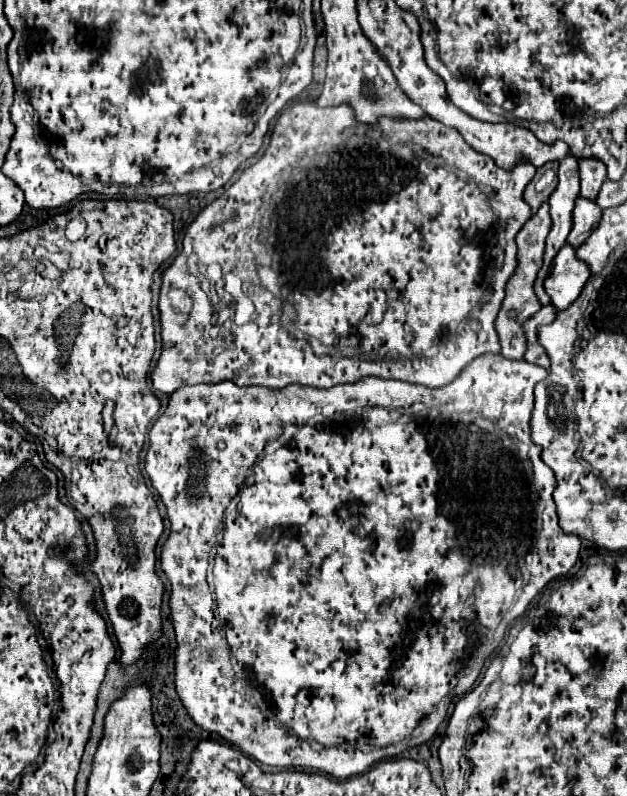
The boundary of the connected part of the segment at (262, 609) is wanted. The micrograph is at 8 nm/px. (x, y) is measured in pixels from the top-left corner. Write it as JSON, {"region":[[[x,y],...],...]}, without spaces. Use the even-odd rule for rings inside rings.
{"region":[[[485,353],[485,355],[481,355],[481,357],[477,357],[477,359],[475,359],[475,361],[473,361],[473,363],[471,363],[471,365],[469,365],[469,367],[467,367],[467,371],[465,371],[465,373],[461,373],[461,375],[459,375],[459,377],[457,377],[457,379],[455,379],[455,381],[453,381],[453,383],[449,383],[449,385],[445,385],[445,387],[441,387],[441,389],[431,389],[431,387],[423,387],[423,385],[413,385],[413,383],[403,383],[403,381],[385,381],[385,379],[379,379],[379,377],[365,377],[365,379],[359,379],[359,381],[355,381],[355,383],[347,383],[347,385],[337,385],[337,387],[333,387],[333,389],[313,389],[313,387],[295,387],[295,385],[293,385],[293,387],[285,387],[285,391],[265,391],[265,387],[237,387],[237,385],[235,385],[235,383],[217,383],[217,385],[197,385],[197,387],[181,387],[181,389],[179,389],[179,391],[175,391],[175,393],[173,393],[173,395],[171,395],[171,397],[169,397],[169,405],[167,405],[167,409],[165,409],[165,411],[163,411],[163,415],[161,415],[161,417],[159,417],[159,419],[157,419],[157,421],[155,421],[155,425],[153,425],[153,427],[151,427],[151,431],[149,431],[149,449],[147,449],[147,455],[145,455],[145,471],[147,471],[147,475],[149,475],[149,479],[151,479],[151,483],[153,483],[153,487],[155,487],[155,491],[157,491],[157,493],[159,493],[159,497],[161,497],[161,501],[163,501],[163,503],[165,503],[165,507],[167,507],[167,515],[169,515],[169,521],[171,521],[171,535],[169,535],[169,539],[167,539],[167,541],[165,541],[165,545],[163,545],[163,553],[161,553],[161,567],[163,567],[163,571],[165,571],[165,573],[167,573],[167,577],[169,577],[169,581],[171,581],[171,599],[169,599],[169,605],[171,605],[171,615],[173,615],[173,625],[175,625],[175,633],[177,633],[177,657],[175,657],[175,669],[177,669],[177,671],[175,671],[175,685],[177,685],[177,693],[179,693],[179,697],[181,697],[181,701],[183,701],[183,705],[185,705],[185,709],[187,709],[187,713],[189,713],[189,715],[191,715],[191,719],[193,719],[193,721],[195,721],[195,723],[197,723],[197,725],[199,725],[199,727],[201,727],[201,729],[205,729],[205,731],[209,731],[209,733],[217,733],[217,735],[219,735],[219,737],[221,737],[221,739],[225,739],[225,741],[227,741],[227,743],[231,743],[231,745],[235,745],[235,747],[239,747],[239,749],[241,749],[241,751],[243,751],[243,753],[247,753],[247,755],[249,755],[249,757],[253,757],[253,759],[257,759],[257,761],[259,761],[259,763],[263,763],[263,765],[269,765],[269,767],[279,767],[279,769],[313,769],[313,771],[321,771],[321,773],[327,773],[327,775],[331,775],[331,777],[335,777],[335,779],[349,779],[349,777],[351,777],[351,775],[357,775],[357,773],[363,773],[363,771],[366,771],[366,770],[368,770],[368,769],[367,769],[367,768],[369,768],[369,767],[370,767],[370,766],[372,766],[372,765],[373,765],[373,764],[374,764],[374,763],[375,763],[375,762],[376,762],[376,761],[379,761],[379,760],[380,760],[380,759],[387,759],[387,758],[393,758],[393,757],[395,757],[395,755],[398,755],[398,754],[401,754],[401,753],[402,753],[402,752],[403,752],[403,751],[405,751],[405,750],[406,750],[406,749],[407,749],[407,748],[409,748],[409,747],[413,747],[413,746],[418,746],[418,745],[421,745],[421,744],[422,744],[422,743],[425,743],[425,742],[427,742],[427,741],[429,741],[429,740],[430,740],[430,739],[431,739],[431,737],[433,737],[433,736],[434,736],[434,735],[435,735],[435,734],[436,734],[436,733],[437,733],[437,729],[439,729],[439,725],[441,725],[441,723],[443,723],[443,719],[445,719],[445,716],[446,716],[446,713],[447,713],[447,709],[448,709],[448,707],[449,707],[449,704],[450,704],[450,702],[451,702],[451,700],[452,700],[452,697],[453,697],[453,696],[454,696],[454,695],[455,695],[455,693],[457,693],[457,692],[458,692],[458,693],[459,693],[459,694],[465,694],[465,693],[466,693],[466,692],[467,692],[467,691],[469,691],[469,689],[470,689],[470,688],[471,688],[471,689],[472,689],[472,687],[473,687],[473,685],[474,685],[474,683],[475,683],[475,681],[476,681],[476,680],[477,680],[477,678],[478,678],[478,676],[479,676],[479,673],[480,673],[480,671],[481,671],[481,668],[482,668],[482,667],[483,667],[483,665],[484,665],[484,662],[485,662],[485,659],[487,659],[487,657],[489,657],[489,656],[490,656],[490,655],[492,655],[492,654],[493,654],[493,653],[494,653],[494,652],[495,652],[495,650],[496,650],[496,649],[497,649],[497,647],[498,647],[498,646],[499,646],[499,644],[500,644],[500,643],[501,643],[501,642],[502,642],[502,640],[503,640],[503,639],[504,639],[504,636],[505,636],[505,633],[506,633],[506,630],[507,630],[507,629],[508,629],[508,628],[509,628],[509,627],[510,627],[510,626],[511,626],[511,625],[512,625],[512,623],[513,623],[513,621],[514,621],[514,620],[515,620],[515,619],[517,619],[517,618],[518,618],[518,617],[520,617],[520,616],[522,616],[522,615],[523,615],[523,614],[524,614],[524,613],[525,613],[525,612],[526,612],[526,611],[527,611],[527,610],[528,610],[528,607],[529,607],[529,605],[530,605],[530,603],[531,603],[531,599],[533,599],[533,597],[535,597],[535,595],[537,595],[537,593],[540,593],[540,592],[541,592],[541,589],[543,589],[543,587],[545,587],[545,585],[547,585],[547,583],[549,583],[549,581],[551,581],[551,579],[555,579],[555,577],[559,577],[559,575],[565,575],[565,573],[567,573],[567,571],[569,571],[569,569],[571,569],[571,567],[573,567],[573,565],[575,565],[575,561],[577,561],[577,557],[579,557],[579,549],[581,549],[581,539],[577,539],[577,535],[569,535],[569,533],[565,533],[565,531],[563,531],[563,529],[561,529],[561,527],[559,527],[559,523],[557,523],[557,521],[559,521],[559,517],[557,517],[557,513],[555,513],[555,501],[553,501],[553,490],[554,490],[554,489],[555,489],[555,475],[554,475],[554,473],[553,473],[553,471],[552,471],[552,470],[551,470],[551,469],[550,469],[550,468],[549,468],[549,467],[547,467],[547,465],[545,465],[545,463],[543,463],[543,461],[541,461],[541,457],[539,457],[539,447],[535,447],[535,443],[533,443],[533,441],[531,441],[531,437],[529,437],[529,421],[531,421],[531,411],[533,411],[533,389],[535,389],[535,385],[537,385],[537,383],[539,383],[539,381],[541,381],[541,379],[545,379],[545,375],[547,375],[547,371],[545,371],[545,369],[541,369],[541,367],[539,367],[539,365],[533,365],[533,363],[527,363],[527,361],[513,361],[513,359],[507,359],[507,357],[503,357],[503,355],[499,355],[499,353]],[[287,425],[291,425],[291,427],[293,427],[293,429],[291,429],[291,433],[293,433],[293,435],[291,435],[291,439],[287,439],[287,443],[285,443],[285,441],[283,441],[283,445],[279,445],[279,447],[277,447],[277,449],[275,449],[275,451],[271,451],[271,453],[265,453],[265,455],[263,455],[263,457],[261,457],[261,461],[257,461],[257,457],[259,457],[259,455],[261,455],[261,453],[263,453],[263,449],[265,449],[265,447],[267,447],[267,445],[271,445],[271,443],[273,443],[273,441],[277,441],[277,439],[279,439],[279,437],[283,437],[283,435],[285,435],[285,427],[287,427]],[[369,439],[373,439],[373,445],[375,445],[375,447],[373,447],[373,449],[369,449]],[[255,461],[257,461],[257,471],[261,471],[261,479],[257,479],[257,485],[259,485],[259,487],[257,487],[257,503],[247,503],[247,505],[245,505],[245,503],[239,503],[239,507],[237,507],[237,511],[229,511],[229,513],[227,513],[227,515],[225,515],[225,509],[227,509],[227,507],[229,507],[229,503],[231,503],[231,495],[229,495],[229,493],[237,493],[237,479],[241,479],[241,471],[249,471],[249,469],[251,469],[251,465],[253,465],[253,463],[255,463]],[[223,515],[225,515],[225,525],[223,525],[223,539],[221,539],[221,543],[219,543],[219,547],[217,547],[217,553],[215,553],[215,567],[213,567],[213,583],[215,583],[215,591],[209,591],[209,585],[207,585],[207,565],[209,565],[209,551],[211,551],[211,549],[213,549],[213,547],[215,547],[215,537],[217,537],[217,533],[219,533],[219,531],[221,531],[221,523],[223,523]]]}

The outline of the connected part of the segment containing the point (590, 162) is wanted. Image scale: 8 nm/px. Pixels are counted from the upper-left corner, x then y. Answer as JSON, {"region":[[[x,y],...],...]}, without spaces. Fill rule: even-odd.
{"region":[[[581,159],[579,175],[581,175],[581,193],[579,195],[595,201],[603,181],[607,179],[605,165],[597,163],[597,159]]]}

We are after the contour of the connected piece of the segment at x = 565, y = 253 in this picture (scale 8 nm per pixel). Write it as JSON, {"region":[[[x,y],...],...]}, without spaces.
{"region":[[[565,245],[553,259],[551,273],[543,283],[545,293],[551,297],[553,307],[557,307],[555,311],[567,309],[579,297],[587,279],[589,267],[585,267],[585,263],[581,263],[575,257],[573,247]]]}

